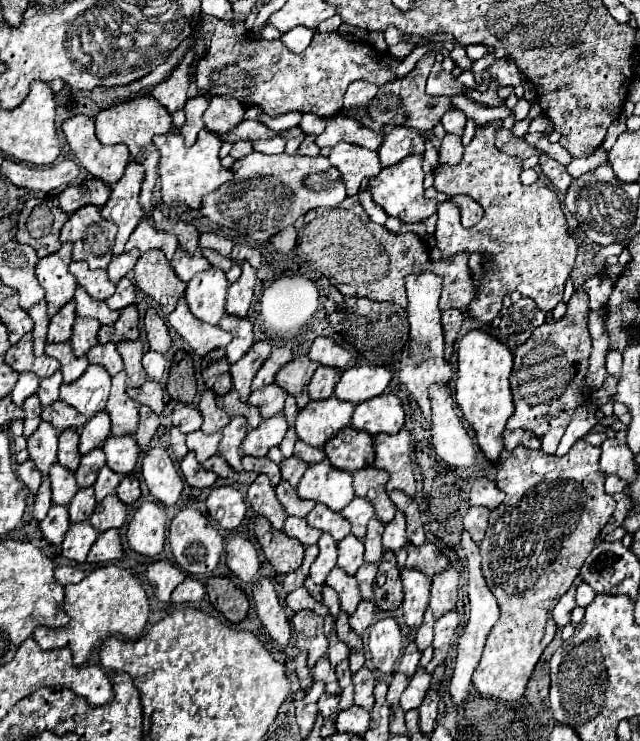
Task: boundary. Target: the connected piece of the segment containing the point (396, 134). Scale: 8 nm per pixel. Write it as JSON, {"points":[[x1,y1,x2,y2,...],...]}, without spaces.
{"points":[[370,123,370,129,384,129,386,131,386,143,378,149,378,155,382,159,382,167,396,165,408,155,422,155,424,153,424,137,410,129,410,127,380,127,378,123]]}

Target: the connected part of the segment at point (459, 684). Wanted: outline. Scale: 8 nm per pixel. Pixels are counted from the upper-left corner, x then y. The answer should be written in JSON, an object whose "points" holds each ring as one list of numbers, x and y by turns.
{"points":[[466,529,460,531,462,537,462,549,466,553,466,561,468,561,468,603,470,603,470,617,464,625,464,633,458,639,458,655,456,655,456,669,450,681,450,695,454,699,454,703,462,703,468,699,468,691,470,691,470,681,472,681,472,671,478,665,478,659,482,655,482,647,486,641,486,635,490,633,490,627,498,621,498,605,496,605,496,597,492,595,492,591,488,589,482,571,480,571,480,553,478,553,478,543,472,541,470,533]]}

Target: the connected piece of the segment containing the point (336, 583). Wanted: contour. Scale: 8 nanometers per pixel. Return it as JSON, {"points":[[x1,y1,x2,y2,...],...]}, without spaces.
{"points":[[334,567,334,569,330,571,330,575,326,577,326,585,334,587,334,589,338,591,342,611,354,613,354,607,356,607,358,601,362,599,362,597,360,597,360,589,358,589,356,577,348,575,348,573,342,571,340,567]]}

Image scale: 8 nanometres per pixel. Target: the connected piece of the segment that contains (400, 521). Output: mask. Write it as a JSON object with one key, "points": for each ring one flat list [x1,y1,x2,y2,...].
{"points":[[396,511,394,519,390,523,386,523,382,543,384,543,384,549,394,551,394,555,398,559,398,567,404,569,404,561,406,561,406,521,404,521,402,511]]}

